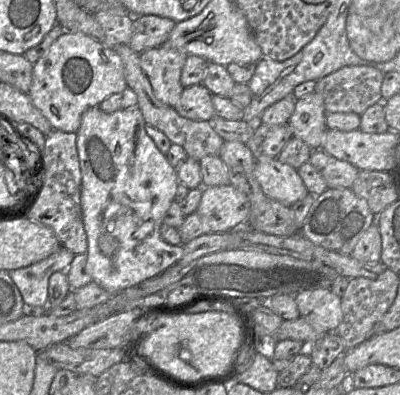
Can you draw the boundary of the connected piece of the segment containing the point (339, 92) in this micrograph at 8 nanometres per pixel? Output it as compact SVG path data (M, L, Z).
M345 66L317 81L315 92L322 95L326 113L362 115L382 98L383 72L368 66Z

